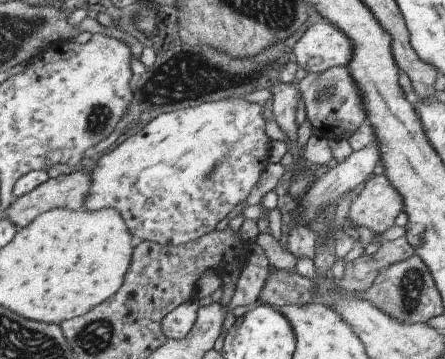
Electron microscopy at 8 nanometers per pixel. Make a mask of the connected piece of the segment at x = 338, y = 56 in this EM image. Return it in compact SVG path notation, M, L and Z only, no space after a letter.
M312 24L297 39L294 62L310 73L346 66L353 52L348 36L334 24Z

